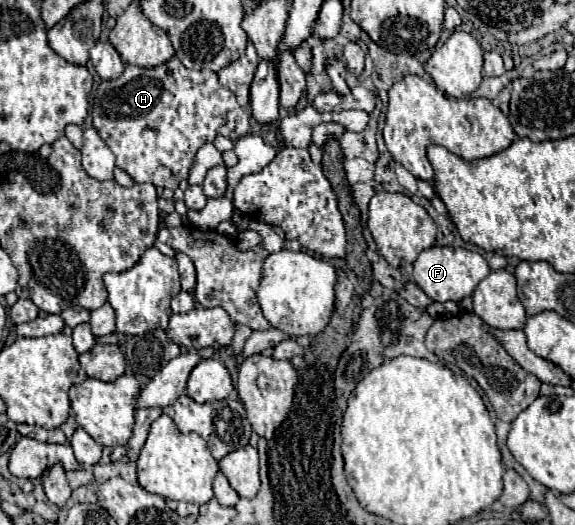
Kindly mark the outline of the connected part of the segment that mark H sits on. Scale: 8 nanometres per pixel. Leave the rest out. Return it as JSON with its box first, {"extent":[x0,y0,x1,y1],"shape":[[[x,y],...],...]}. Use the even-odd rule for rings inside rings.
{"extent":[91,57,249,191],"shape":[[[177,57],[169,59],[157,67],[137,67],[125,65],[121,77],[111,81],[101,81],[91,97],[91,125],[97,129],[99,137],[107,143],[117,159],[117,167],[131,175],[135,183],[151,183],[155,187],[167,187],[175,191],[183,179],[189,177],[193,167],[195,151],[205,143],[213,141],[217,135],[223,135],[231,141],[247,135],[249,131],[249,115],[237,103],[235,95],[223,87],[217,79],[215,71],[195,71],[187,69]]]}

